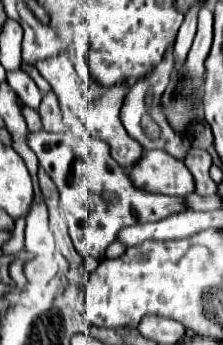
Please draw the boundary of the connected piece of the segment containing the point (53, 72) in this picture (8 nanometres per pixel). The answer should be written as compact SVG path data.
M67 51L59 53L57 57L37 61L35 67L47 79L53 93L57 95L59 107L61 107L61 113L63 113L63 121L69 125L76 137L89 141L93 141L93 139L105 141L111 149L111 157L115 161L119 161L121 167L131 167L133 163L139 161L139 157L143 155L143 149L137 141L133 141L125 133L125 129L119 121L119 111L121 111L127 89L123 89L123 87L103 87L95 79L91 79L91 75L81 75L75 69Z

